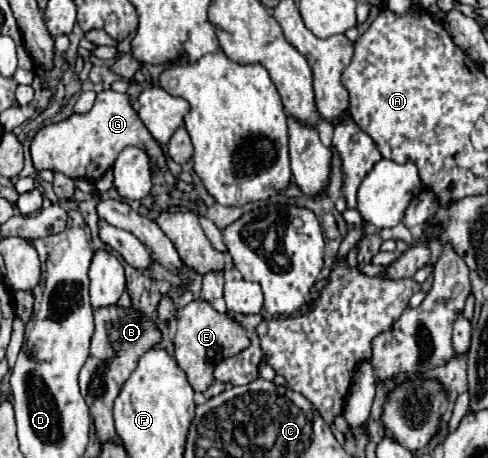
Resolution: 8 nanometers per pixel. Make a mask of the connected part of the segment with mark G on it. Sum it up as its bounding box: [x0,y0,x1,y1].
[30,91,166,183]

